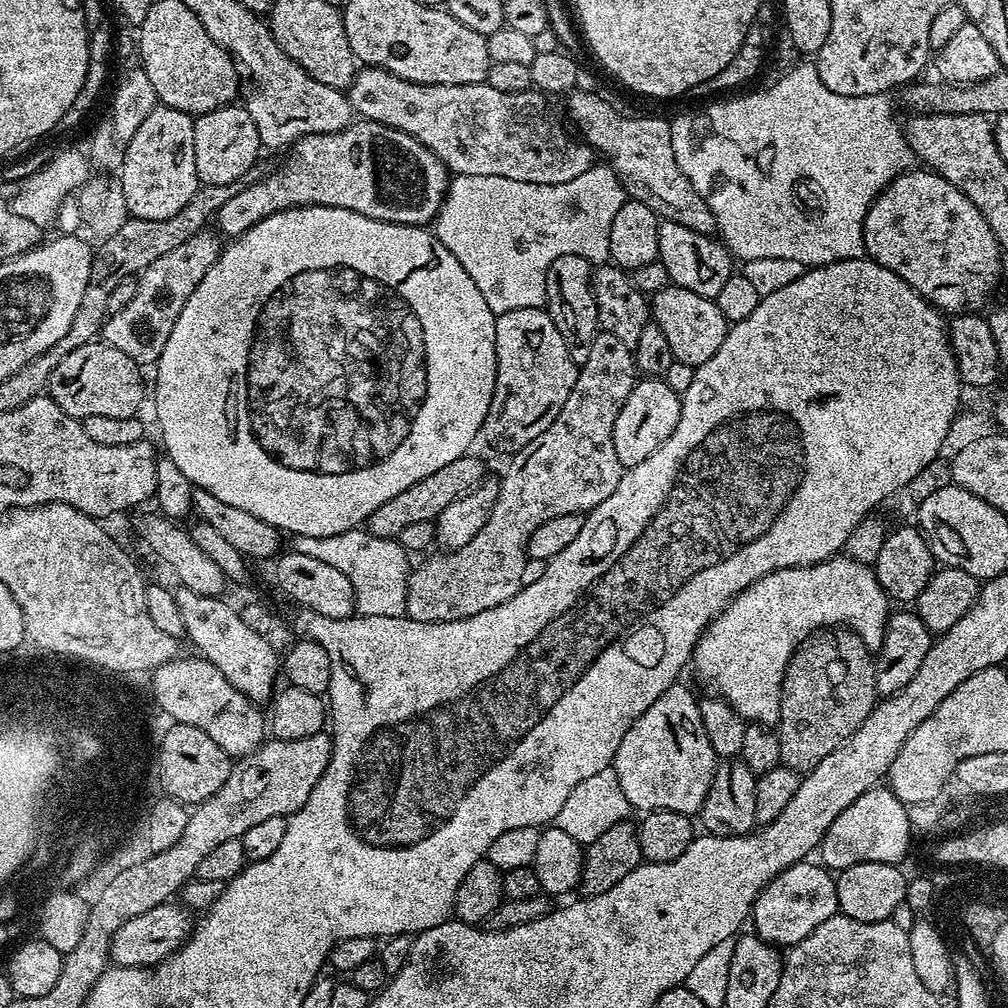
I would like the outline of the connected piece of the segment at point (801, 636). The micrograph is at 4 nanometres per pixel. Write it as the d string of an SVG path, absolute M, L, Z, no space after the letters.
M837 554L831 556L829 560L824 560L820 564L807 564L801 568L777 568L775 572L766 574L762 578L758 578L750 586L743 588L737 596L732 597L732 601L719 612L719 614L709 622L704 633L696 639L696 646L692 650L690 659L690 668L696 671L696 676L704 684L709 684L711 691L719 696L721 700L725 700L727 704L740 715L745 722L754 724L763 724L765 726L776 726L780 723L780 699L782 698L782 682L786 674L786 666L790 662L790 658L800 647L803 640L807 640L814 632L827 630L833 626L843 626L851 628L862 638L862 642L869 650L879 650L884 641L884 630L888 626L888 617L890 615L890 597L884 588L878 582L875 571L869 565L852 559L847 554Z

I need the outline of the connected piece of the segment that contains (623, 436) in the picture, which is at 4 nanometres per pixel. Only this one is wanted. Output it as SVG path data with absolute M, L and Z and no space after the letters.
M640 378L630 390L630 398L618 410L618 422L614 422L614 450L618 453L618 462L624 469L638 466L638 462L646 462L670 434L674 434L674 426L680 421L681 393L670 390L663 378Z

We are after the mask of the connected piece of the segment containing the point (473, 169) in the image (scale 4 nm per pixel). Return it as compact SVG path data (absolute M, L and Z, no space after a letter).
M364 66L357 71L346 95L353 113L365 120L373 120L391 128L402 130L418 142L422 142L456 176L497 176L514 178L514 182L531 184L561 184L578 178L586 170L594 167L594 149L584 142L575 144L564 133L564 128L556 124L548 109L545 93L535 90L506 94L494 90L487 82L483 84L419 84L406 78L398 78L384 68Z

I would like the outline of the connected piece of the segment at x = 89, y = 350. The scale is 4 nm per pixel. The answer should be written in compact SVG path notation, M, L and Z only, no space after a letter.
M93 342L86 346L78 346L54 370L48 379L47 395L51 396L52 401L58 405L66 414L76 417L79 421L86 418L130 418L139 413L140 403L144 400L144 380L140 377L142 372L141 365L135 364L122 350L114 350L114 346L103 342Z

